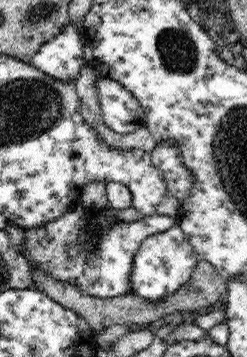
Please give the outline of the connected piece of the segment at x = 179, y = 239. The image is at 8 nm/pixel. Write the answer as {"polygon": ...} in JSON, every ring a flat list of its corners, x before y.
{"polygon":[[177,225,168,231,151,235,141,243,136,251,135,259,133,259,131,277,128,279,130,281,130,294,138,295,140,299,148,303,163,301,167,295,174,295,175,291,186,285,198,263,199,258,195,248,189,243,187,235]]}

